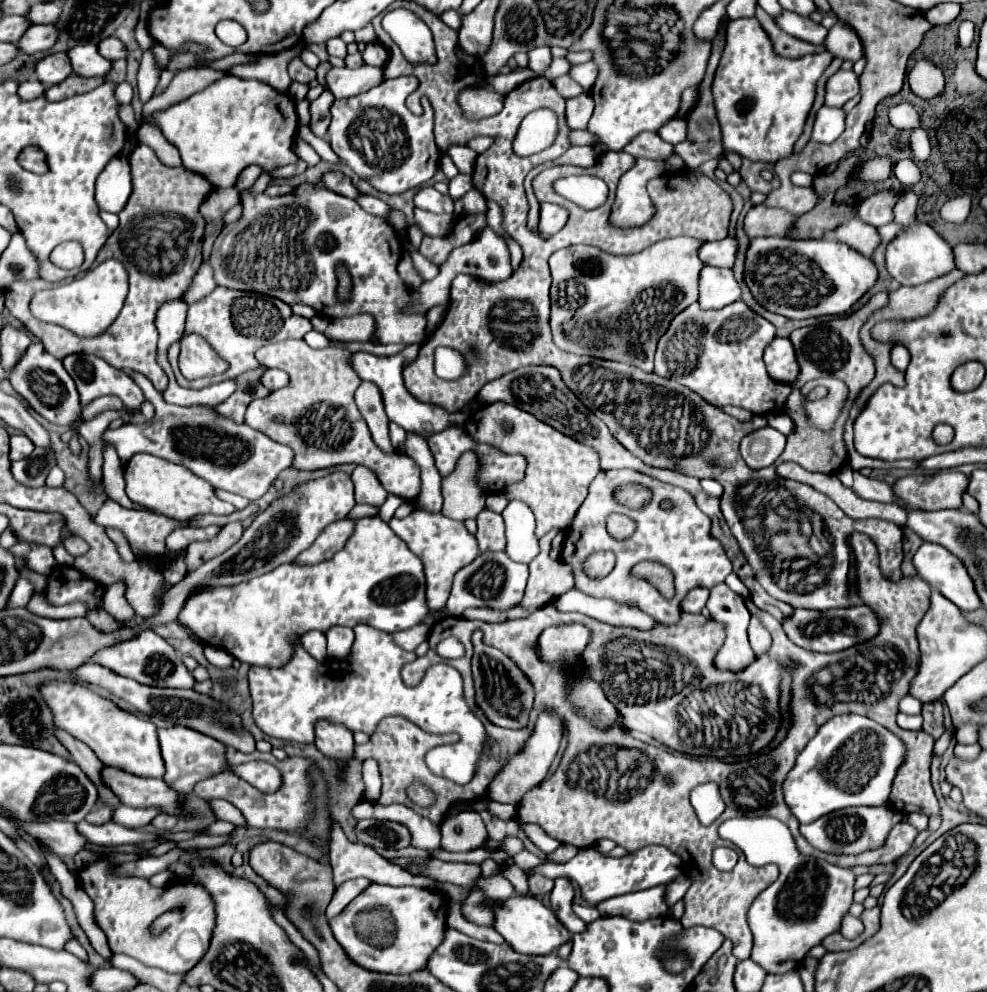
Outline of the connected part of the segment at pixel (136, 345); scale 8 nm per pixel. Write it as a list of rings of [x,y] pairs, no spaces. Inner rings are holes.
[[[140,144],[132,156],[130,156],[130,168],[132,168],[132,182],[134,182],[134,192],[126,204],[126,208],[120,212],[120,226],[110,234],[110,238],[106,240],[106,244],[102,246],[102,250],[98,252],[96,260],[91,268],[95,268],[107,259],[114,258],[120,260],[128,274],[130,274],[130,292],[128,292],[128,298],[126,298],[126,306],[122,308],[122,312],[118,314],[118,318],[114,320],[114,324],[106,330],[106,334],[102,336],[96,336],[96,338],[78,338],[76,334],[72,334],[70,330],[58,326],[58,324],[46,324],[46,322],[40,322],[38,318],[32,316],[30,312],[30,301],[36,291],[39,291],[39,284],[45,284],[41,282],[41,279],[37,280],[20,280],[20,282],[14,282],[6,288],[6,308],[12,312],[14,318],[22,320],[24,326],[40,338],[40,342],[44,344],[44,348],[48,352],[52,352],[58,360],[64,360],[68,354],[96,354],[98,358],[106,360],[110,366],[114,368],[126,368],[126,370],[138,370],[140,374],[148,376],[154,384],[154,388],[166,388],[168,386],[168,376],[162,372],[162,368],[156,364],[156,342],[158,342],[158,330],[154,326],[154,320],[156,320],[156,312],[158,308],[164,304],[164,302],[170,302],[170,300],[182,300],[184,294],[188,292],[190,284],[192,284],[192,278],[194,274],[198,272],[200,264],[202,264],[202,236],[204,236],[204,220],[200,218],[200,202],[204,202],[204,198],[214,190],[214,186],[208,182],[208,178],[204,178],[202,174],[194,174],[190,170],[186,170],[184,166],[178,166],[178,168],[170,168],[170,166],[164,166],[158,158],[156,158],[156,152],[144,144]],[[194,220],[198,220],[198,248],[196,248],[196,264],[182,264],[180,266],[180,280],[166,280],[168,274],[172,274],[172,262],[168,260],[168,254],[176,254],[176,242],[178,240],[190,240],[192,238],[192,226],[194,226]]]

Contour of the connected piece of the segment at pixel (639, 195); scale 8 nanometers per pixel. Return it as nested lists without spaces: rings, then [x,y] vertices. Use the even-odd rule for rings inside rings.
[[[636,158],[634,166],[624,178],[620,178],[616,200],[610,212],[610,226],[616,228],[638,228],[652,220],[656,208],[646,192],[646,184],[664,174],[664,162]]]

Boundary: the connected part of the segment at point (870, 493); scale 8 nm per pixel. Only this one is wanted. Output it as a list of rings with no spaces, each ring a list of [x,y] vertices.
[[[852,470],[854,474],[854,486],[852,490],[864,498],[864,500],[874,500],[874,502],[898,502],[892,494],[892,486],[886,484],[884,480],[874,480],[874,478],[866,478],[860,472]]]

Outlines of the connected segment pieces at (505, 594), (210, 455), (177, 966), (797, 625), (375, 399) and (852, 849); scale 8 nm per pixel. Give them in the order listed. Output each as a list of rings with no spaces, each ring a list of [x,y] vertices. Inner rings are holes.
[[[482,552],[478,554],[468,566],[462,566],[452,584],[452,592],[448,598],[448,612],[452,616],[460,616],[466,608],[510,608],[516,606],[526,588],[528,580],[528,566],[512,562],[504,552]]]
[[[164,400],[154,402],[156,416],[144,424],[124,424],[118,430],[106,430],[104,442],[118,448],[122,462],[138,452],[146,452],[174,464],[182,464],[196,476],[208,480],[214,488],[240,494],[248,500],[262,498],[276,476],[292,464],[292,450],[270,440],[266,434],[250,428],[246,422],[236,424],[210,406],[172,406]]]
[[[100,858],[76,874],[80,888],[94,902],[96,924],[104,930],[110,950],[128,954],[140,960],[144,966],[160,968],[172,974],[184,974],[192,970],[192,966],[196,966],[206,954],[212,930],[216,926],[212,896],[208,896],[200,884],[174,884],[168,888],[156,888],[146,878],[120,878],[118,874],[112,874],[112,870],[116,870],[116,864]],[[174,908],[180,908],[182,918],[168,926],[168,930],[154,934],[150,926],[158,914]]]
[[[854,606],[854,608],[840,608],[840,610],[796,610],[792,618],[784,622],[786,636],[800,648],[814,650],[814,652],[840,652],[860,642],[872,640],[880,630],[880,618],[868,606]]]
[[[362,382],[356,390],[356,404],[360,414],[364,416],[374,442],[382,450],[394,450],[388,436],[388,416],[384,412],[382,396],[378,392],[378,386],[372,386],[370,382]]]
[[[890,804],[878,806],[878,808],[858,806],[858,808],[842,808],[842,810],[836,810],[828,816],[818,818],[816,822],[802,824],[800,832],[814,848],[818,848],[822,852],[860,854],[860,852],[866,852],[866,850],[880,848],[886,842],[892,826],[896,826],[902,820],[904,820],[904,816],[896,808],[892,808]]]

